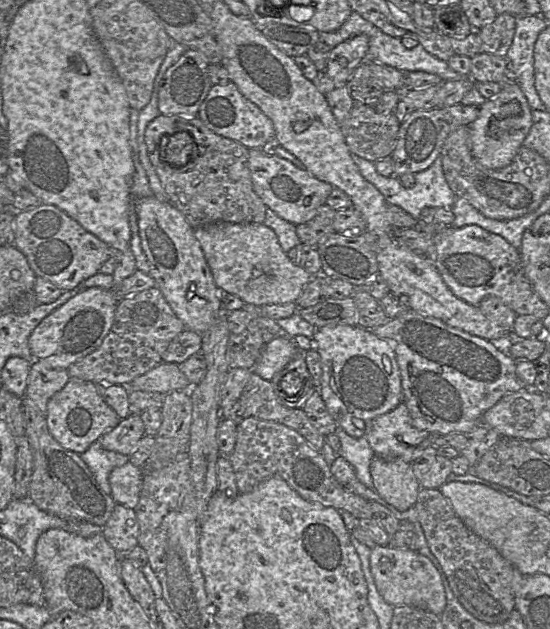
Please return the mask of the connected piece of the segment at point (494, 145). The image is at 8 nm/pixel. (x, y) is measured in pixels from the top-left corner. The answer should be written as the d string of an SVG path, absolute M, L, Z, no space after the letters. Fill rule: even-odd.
M518 84L502 88L496 97L478 108L478 117L468 126L472 155L486 168L504 168L511 164L530 131L532 109Z

